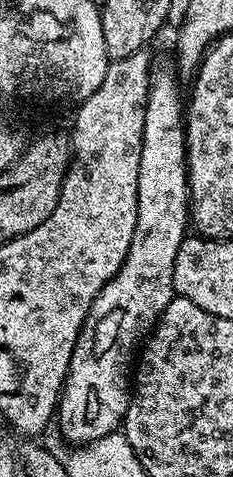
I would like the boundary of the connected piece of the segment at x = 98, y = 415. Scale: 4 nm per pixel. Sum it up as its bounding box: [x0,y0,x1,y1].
[58,70,190,445]

